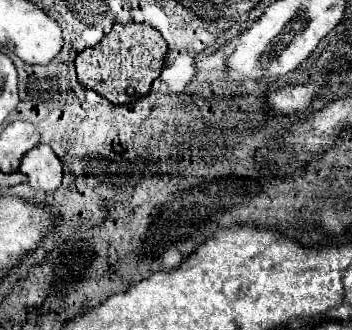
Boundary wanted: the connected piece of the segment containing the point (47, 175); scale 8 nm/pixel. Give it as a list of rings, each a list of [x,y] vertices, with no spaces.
[[[39,144],[23,156],[19,172],[27,174],[31,188],[37,192],[55,192],[63,178],[61,160],[55,156],[51,146],[45,144]]]

